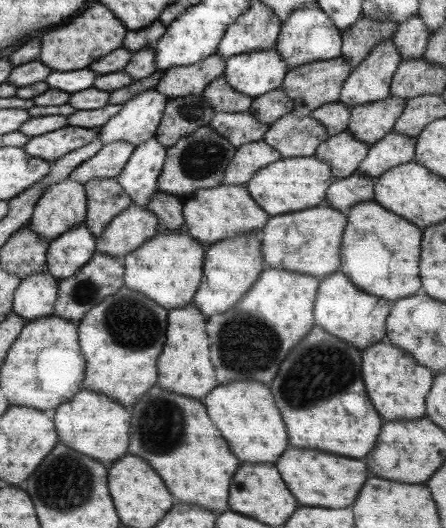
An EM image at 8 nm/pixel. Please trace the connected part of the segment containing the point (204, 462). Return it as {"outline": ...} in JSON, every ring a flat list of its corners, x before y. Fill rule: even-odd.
{"outline":[[152,386,132,408,128,452,144,458,162,478,168,492,180,502,198,504,214,512,228,508,228,484,238,468,238,460,230,454,228,444,208,420,206,407,200,400]]}

